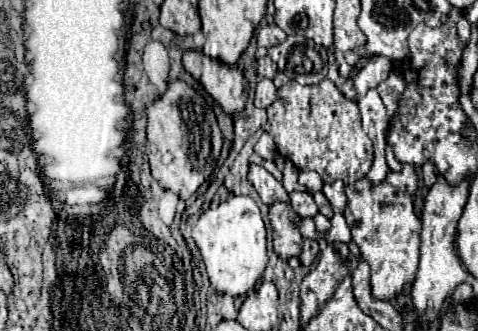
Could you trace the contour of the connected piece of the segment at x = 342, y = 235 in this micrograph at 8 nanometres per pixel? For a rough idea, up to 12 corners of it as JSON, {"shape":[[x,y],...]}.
{"shape":[[342,213],[332,217],[328,241],[348,243],[352,239]]}

